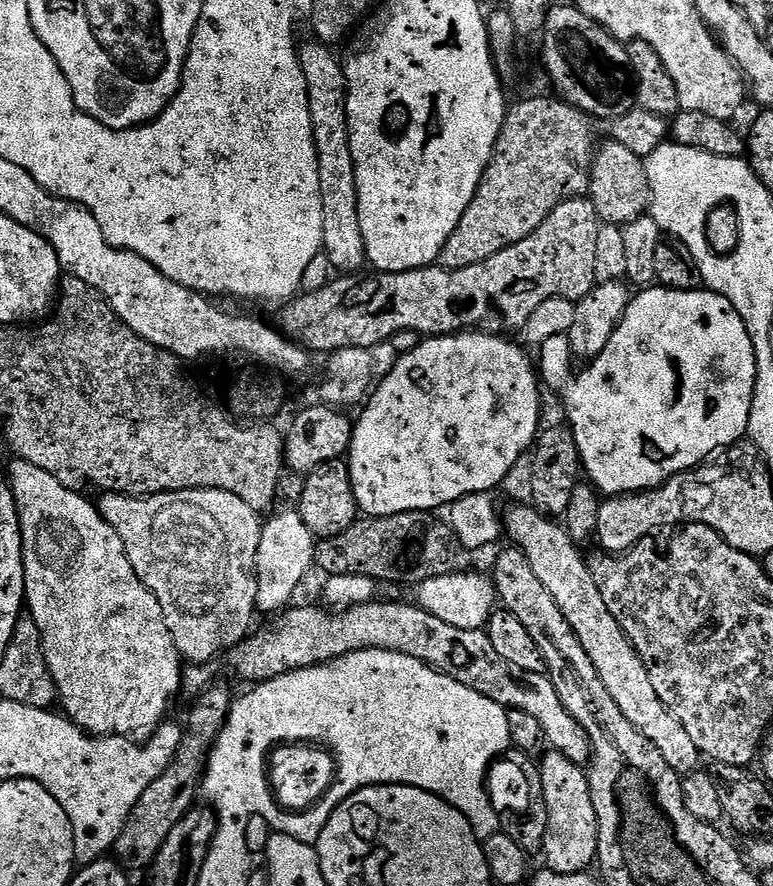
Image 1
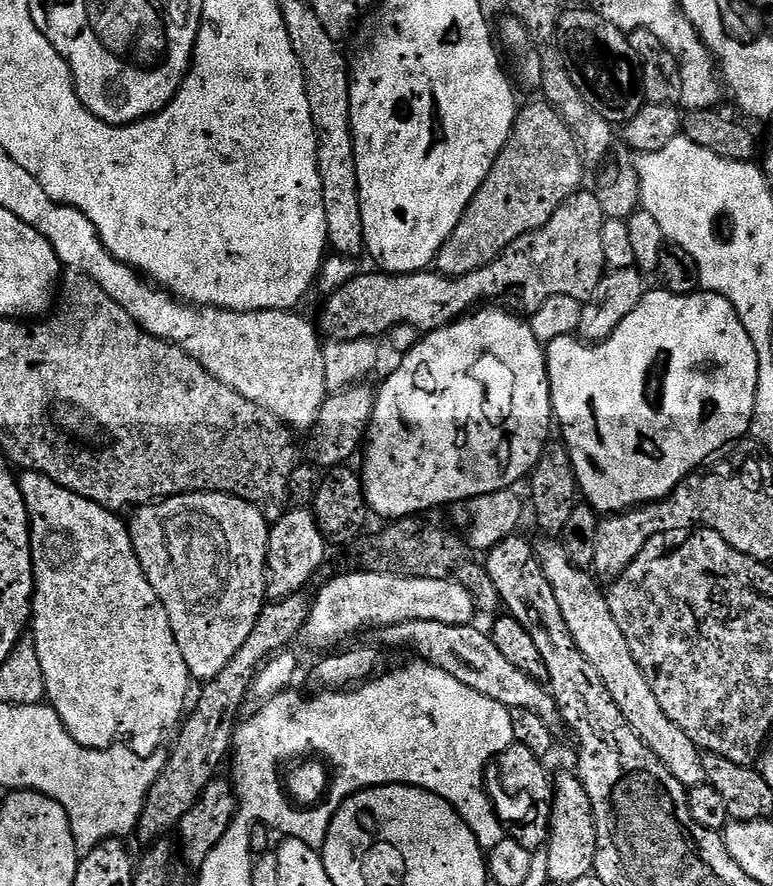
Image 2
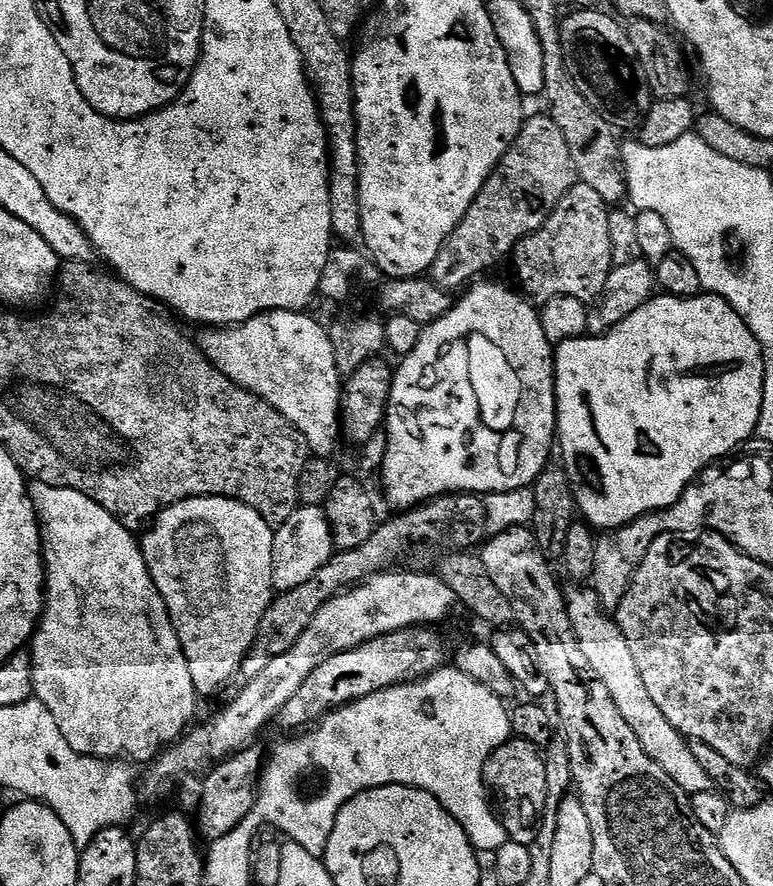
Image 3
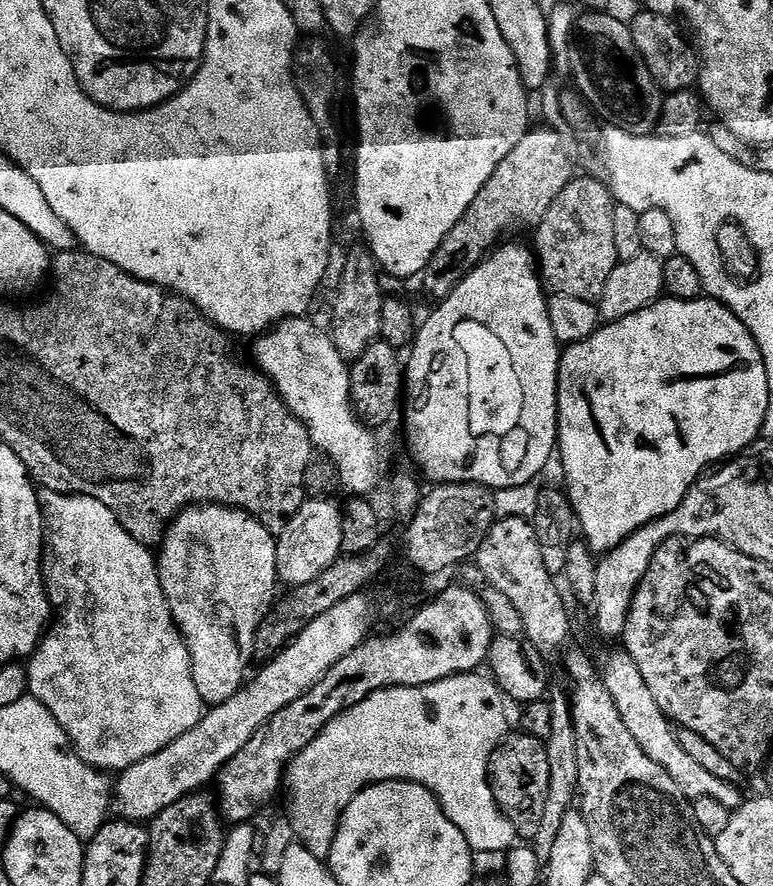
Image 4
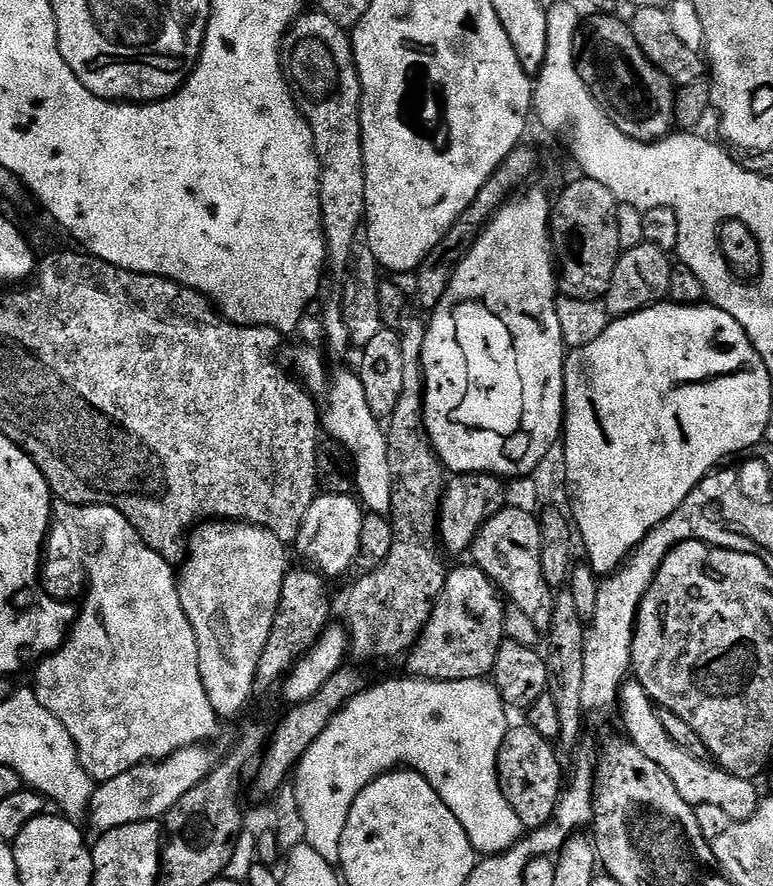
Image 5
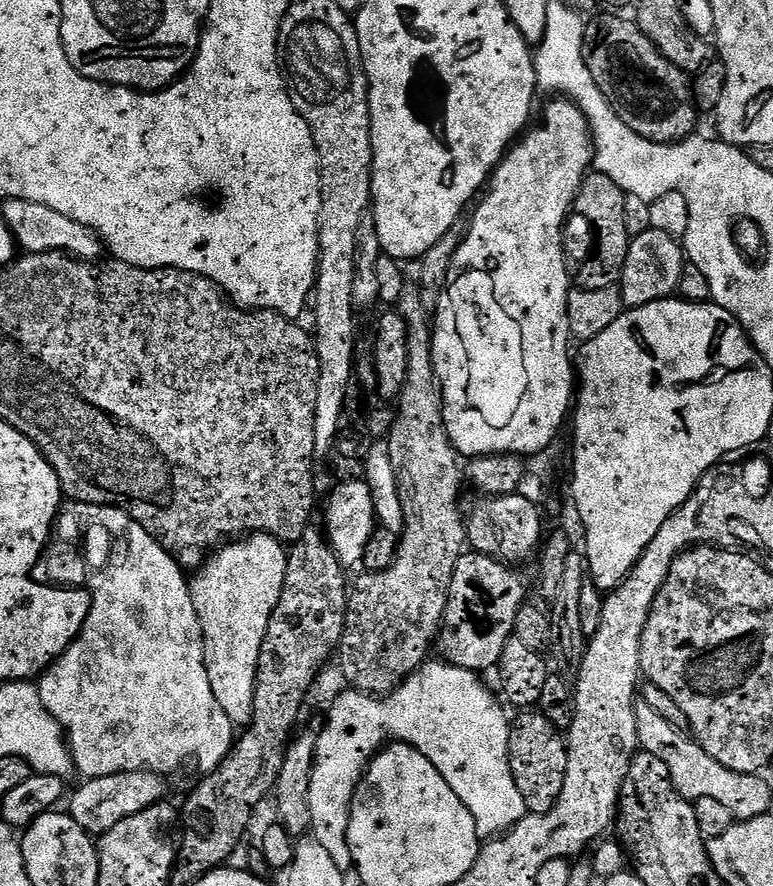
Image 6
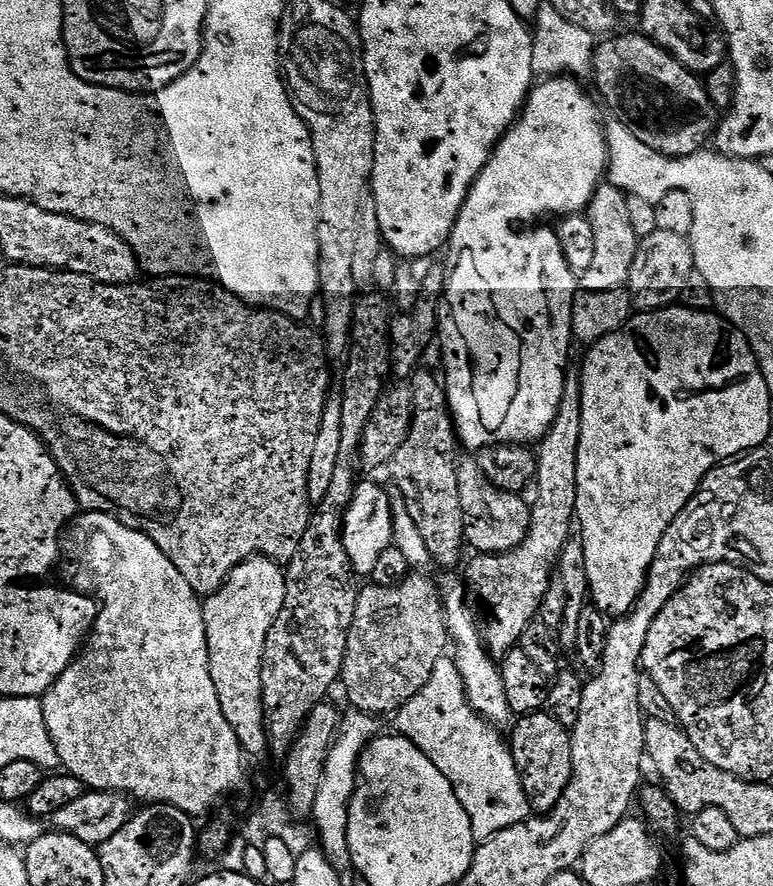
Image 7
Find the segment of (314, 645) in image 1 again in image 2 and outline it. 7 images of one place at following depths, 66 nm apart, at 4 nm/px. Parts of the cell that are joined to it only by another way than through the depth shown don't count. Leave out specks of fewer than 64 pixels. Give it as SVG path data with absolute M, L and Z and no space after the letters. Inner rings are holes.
M407 620L377 627L374 635L377 640L375 643L381 649L413 648L423 663L446 670L446 674L450 674L450 678L458 678L462 686L470 686L470 690L478 690L478 694L494 698L494 702L498 702L504 708L534 710L534 714L547 721L551 721L557 715L558 709L551 691L541 681L522 674L522 670L518 670L518 666L513 666L502 654L502 650L494 646L491 635L487 631L479 632L476 626Z

